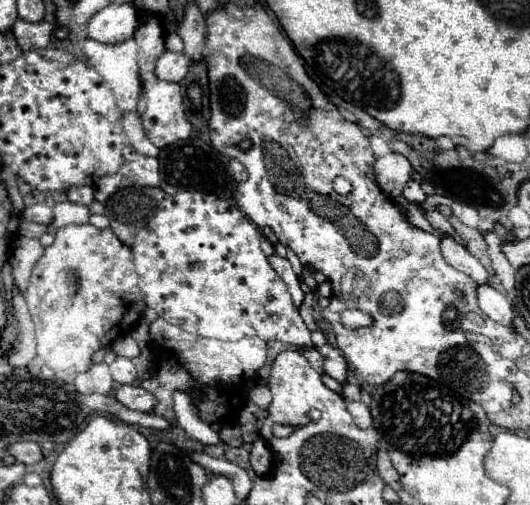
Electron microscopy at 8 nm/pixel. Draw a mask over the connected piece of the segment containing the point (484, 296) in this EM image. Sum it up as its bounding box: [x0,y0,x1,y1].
[477,285,513,325]

